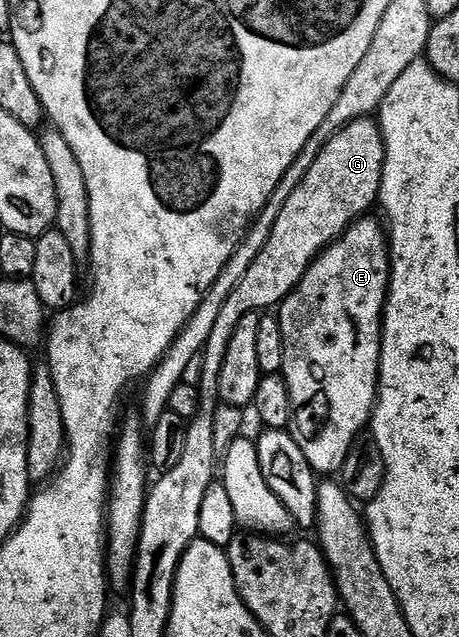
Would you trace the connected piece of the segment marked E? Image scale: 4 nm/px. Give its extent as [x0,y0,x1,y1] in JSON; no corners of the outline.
[277,215,391,475]

